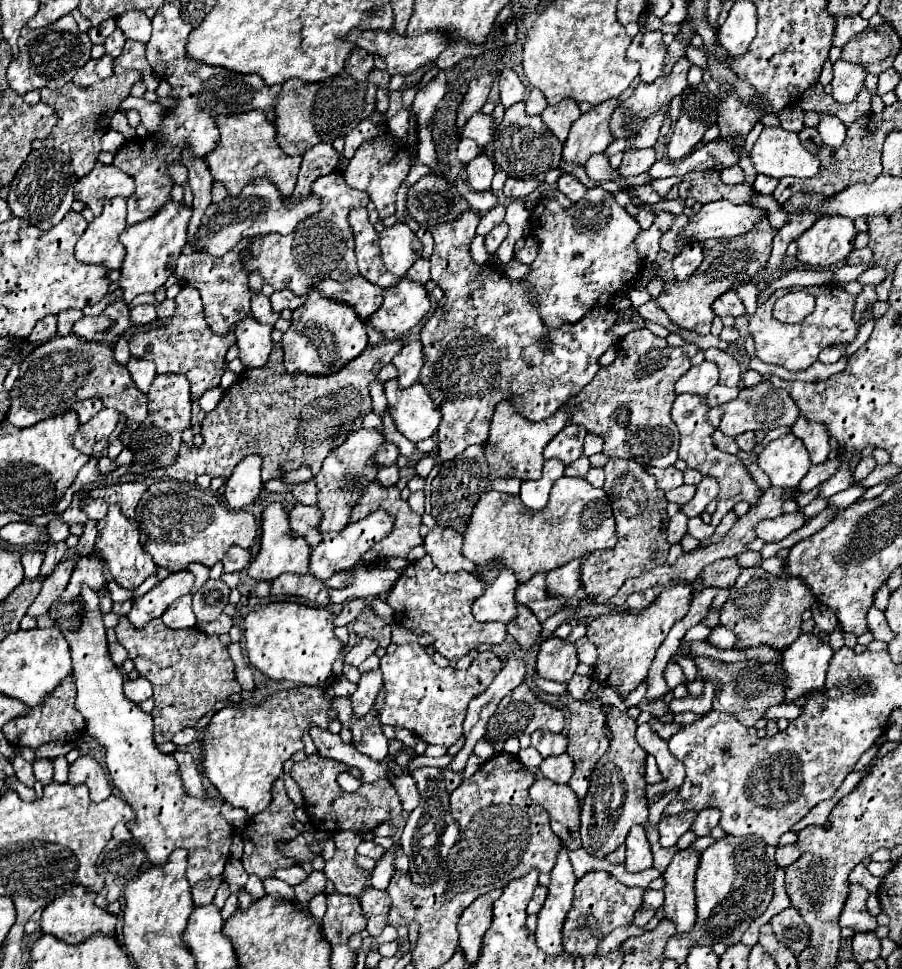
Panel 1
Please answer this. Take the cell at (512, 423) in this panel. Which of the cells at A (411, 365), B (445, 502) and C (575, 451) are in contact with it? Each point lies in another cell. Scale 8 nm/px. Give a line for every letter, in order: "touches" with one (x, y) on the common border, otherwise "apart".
A: apart
B: touches (486, 463)
C: touches (551, 439)

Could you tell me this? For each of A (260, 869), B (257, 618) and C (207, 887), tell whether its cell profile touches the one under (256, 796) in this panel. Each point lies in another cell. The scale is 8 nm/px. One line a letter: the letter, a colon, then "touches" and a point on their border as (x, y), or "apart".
A: touches (270, 800)
B: touches (312, 686)
C: apart

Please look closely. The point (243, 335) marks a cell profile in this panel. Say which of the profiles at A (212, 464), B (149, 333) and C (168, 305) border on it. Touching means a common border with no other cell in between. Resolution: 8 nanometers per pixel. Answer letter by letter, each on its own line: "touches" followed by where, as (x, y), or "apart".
A: touches (269, 353)
B: touches (234, 336)
C: apart

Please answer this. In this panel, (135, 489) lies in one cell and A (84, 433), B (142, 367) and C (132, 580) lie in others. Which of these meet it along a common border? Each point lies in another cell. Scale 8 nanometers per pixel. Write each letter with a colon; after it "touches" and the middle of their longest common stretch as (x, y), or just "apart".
A: apart
B: apart
C: touches (121, 511)

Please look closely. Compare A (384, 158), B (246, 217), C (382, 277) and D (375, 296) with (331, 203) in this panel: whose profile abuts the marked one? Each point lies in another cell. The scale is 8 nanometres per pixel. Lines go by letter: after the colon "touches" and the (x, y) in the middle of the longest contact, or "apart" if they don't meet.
A: touches (355, 187)
B: touches (298, 224)
C: touches (353, 236)
D: touches (335, 280)

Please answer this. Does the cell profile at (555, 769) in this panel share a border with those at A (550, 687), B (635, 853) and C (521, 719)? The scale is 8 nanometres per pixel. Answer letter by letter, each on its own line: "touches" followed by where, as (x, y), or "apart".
A: apart
B: apart
C: apart

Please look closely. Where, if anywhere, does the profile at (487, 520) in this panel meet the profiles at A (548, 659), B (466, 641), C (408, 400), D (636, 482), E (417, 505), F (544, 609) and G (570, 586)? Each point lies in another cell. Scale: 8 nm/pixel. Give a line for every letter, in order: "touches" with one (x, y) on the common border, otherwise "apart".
A: apart
B: touches (480, 578)
C: apart
D: touches (615, 526)
E: apart
F: touches (532, 576)
G: touches (563, 565)

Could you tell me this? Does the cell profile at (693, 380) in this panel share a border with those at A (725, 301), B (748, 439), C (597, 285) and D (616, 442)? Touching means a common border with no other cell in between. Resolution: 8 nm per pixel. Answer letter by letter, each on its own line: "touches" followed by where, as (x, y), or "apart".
A: apart
B: apart
C: apart
D: touches (678, 379)

